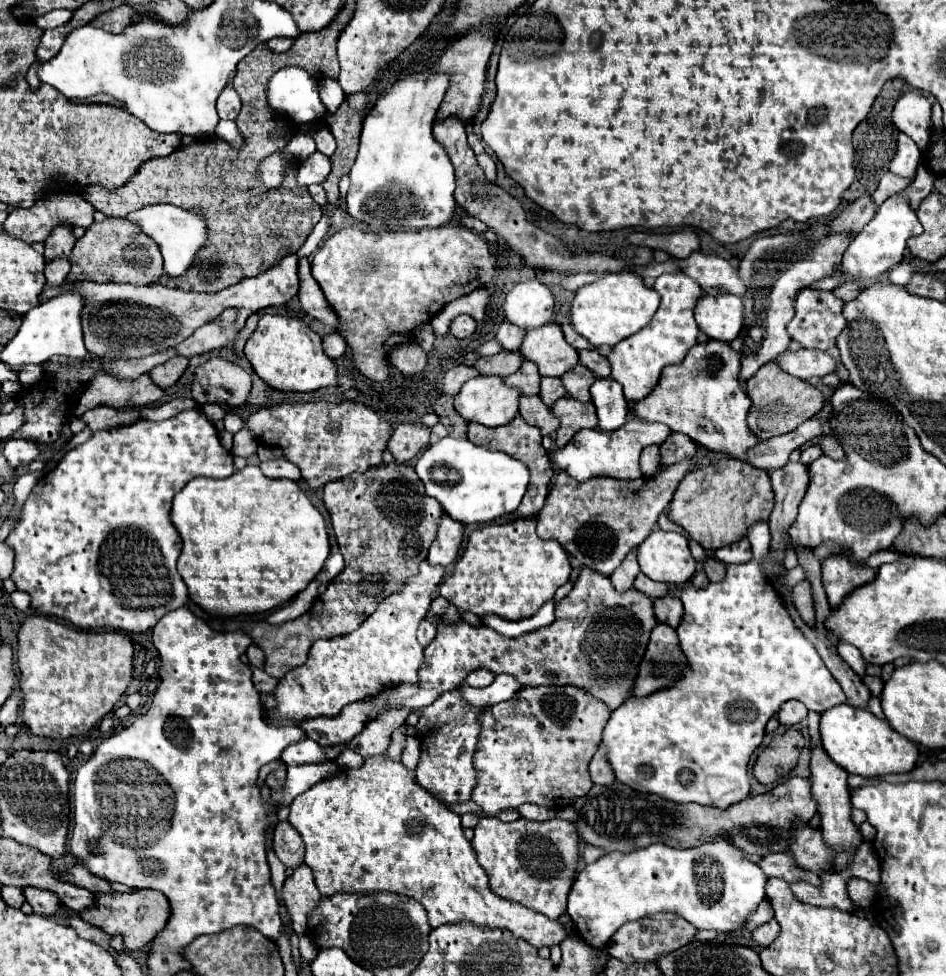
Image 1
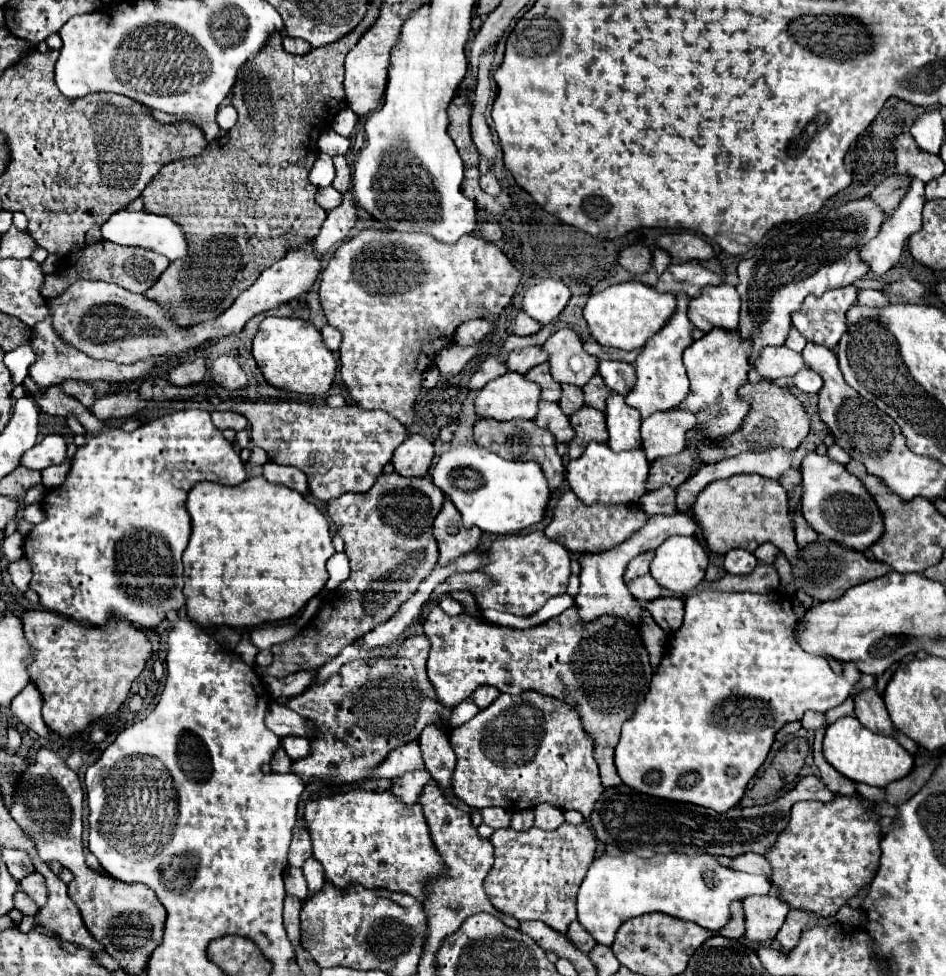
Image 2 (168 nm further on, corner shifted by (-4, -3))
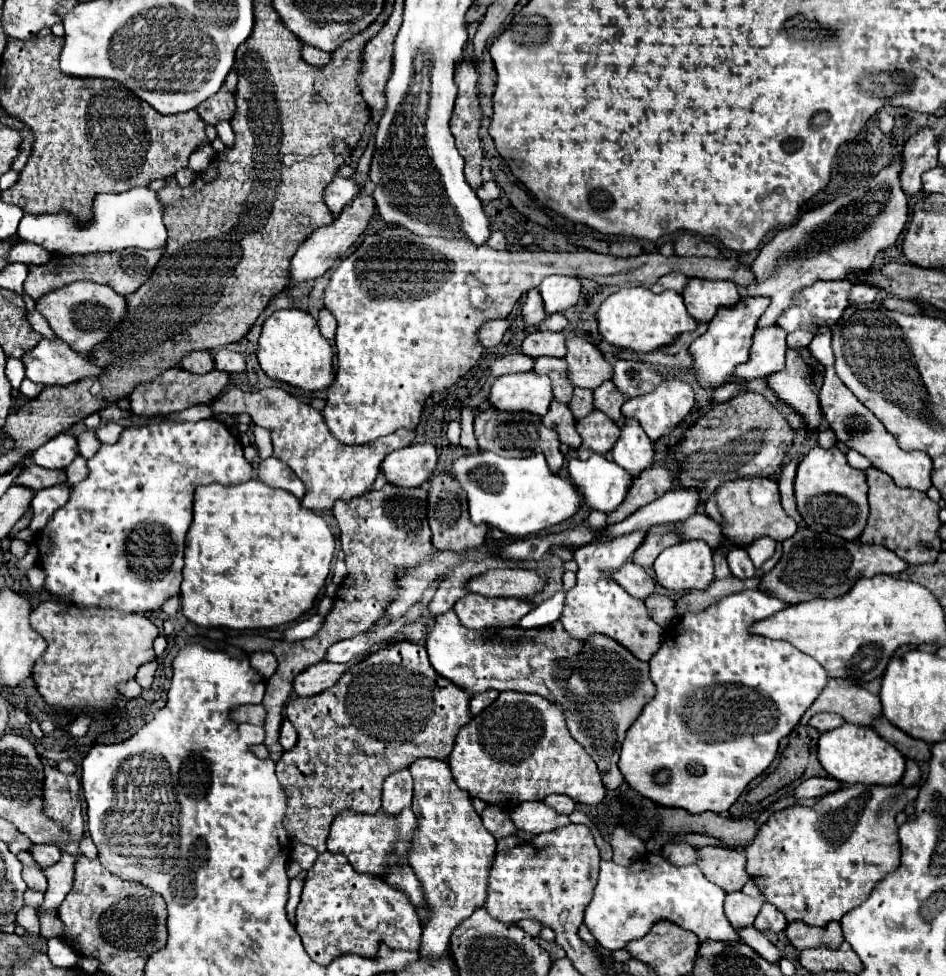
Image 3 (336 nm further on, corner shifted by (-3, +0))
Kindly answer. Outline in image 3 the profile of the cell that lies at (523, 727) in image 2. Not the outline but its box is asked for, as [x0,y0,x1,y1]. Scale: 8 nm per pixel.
[448,692,606,812]

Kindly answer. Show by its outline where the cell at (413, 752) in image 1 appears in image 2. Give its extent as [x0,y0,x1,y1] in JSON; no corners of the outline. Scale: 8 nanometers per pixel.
[391,769,431,805]

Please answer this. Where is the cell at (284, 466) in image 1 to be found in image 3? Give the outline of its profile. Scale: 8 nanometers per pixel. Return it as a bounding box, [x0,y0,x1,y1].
[258,458,304,500]

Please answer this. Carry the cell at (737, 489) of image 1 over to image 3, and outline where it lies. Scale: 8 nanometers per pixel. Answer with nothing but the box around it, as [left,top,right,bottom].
[704,478,798,546]

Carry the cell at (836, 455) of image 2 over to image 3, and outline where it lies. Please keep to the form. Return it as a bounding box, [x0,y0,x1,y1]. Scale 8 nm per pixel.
[846,450,872,470]

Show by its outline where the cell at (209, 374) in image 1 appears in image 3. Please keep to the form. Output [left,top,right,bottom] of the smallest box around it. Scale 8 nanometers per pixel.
[214,350,246,374]

